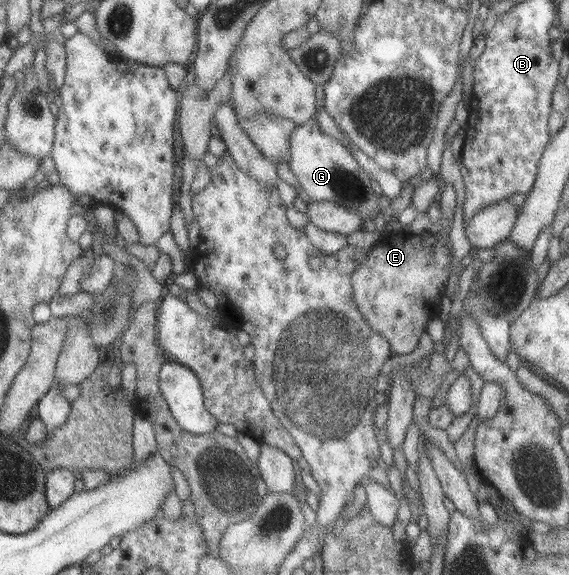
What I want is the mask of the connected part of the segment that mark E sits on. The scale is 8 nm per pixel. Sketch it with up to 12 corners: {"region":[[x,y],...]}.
{"region":[[382,235],[352,300],[393,355],[439,318],[451,276],[439,235]]}

